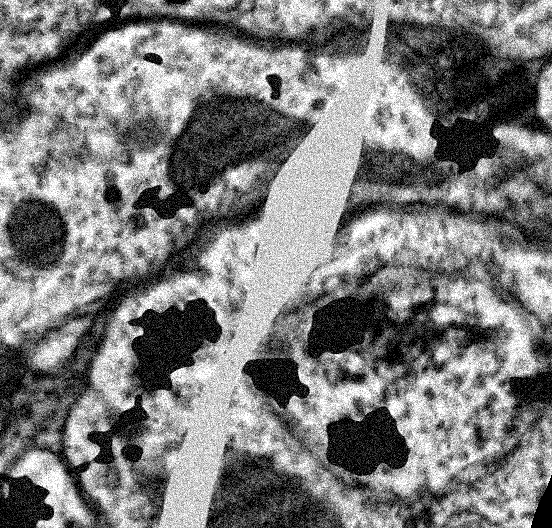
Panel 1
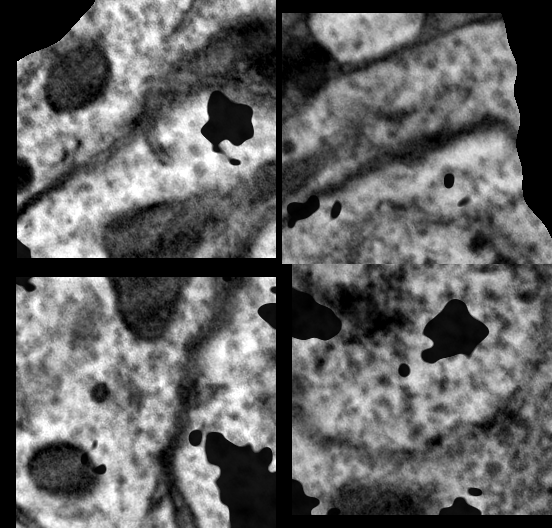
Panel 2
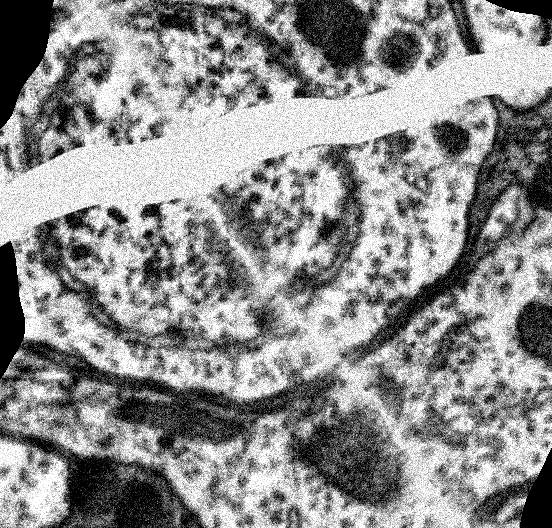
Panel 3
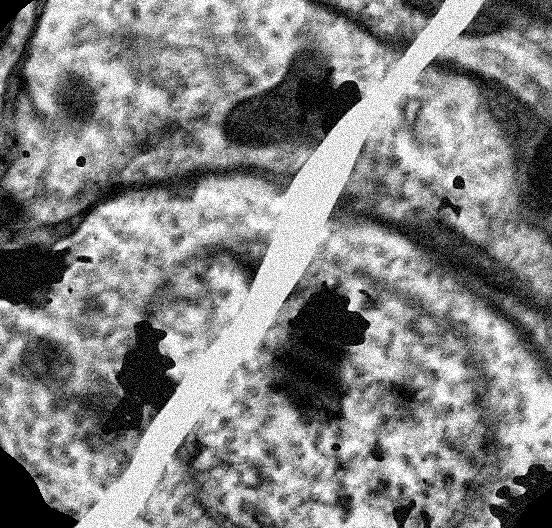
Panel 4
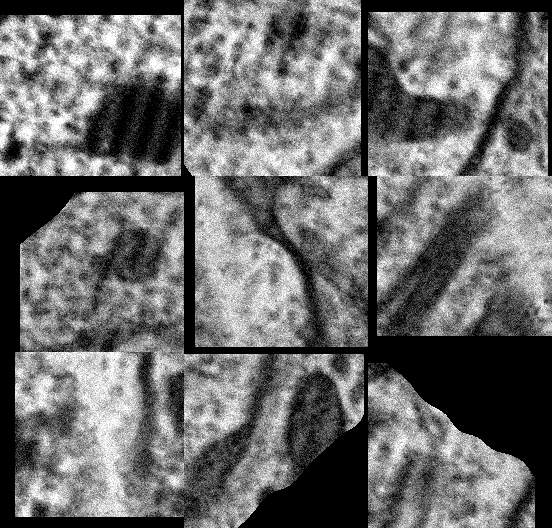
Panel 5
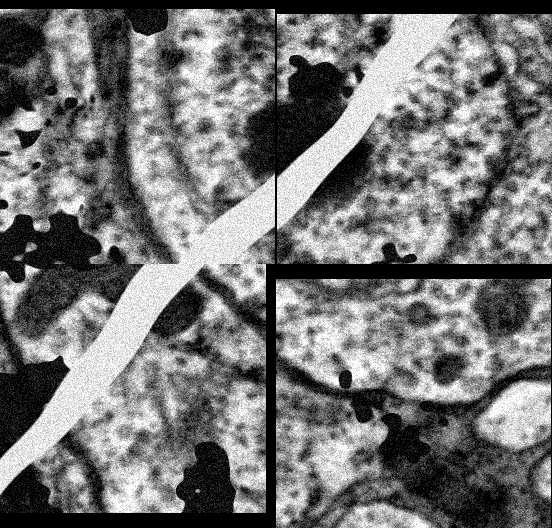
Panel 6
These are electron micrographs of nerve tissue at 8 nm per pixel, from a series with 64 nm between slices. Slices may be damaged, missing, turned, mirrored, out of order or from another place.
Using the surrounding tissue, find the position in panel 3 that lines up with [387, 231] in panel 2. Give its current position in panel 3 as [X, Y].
[144, 318]

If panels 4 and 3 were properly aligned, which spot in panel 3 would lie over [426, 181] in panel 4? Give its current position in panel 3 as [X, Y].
[253, 469]

